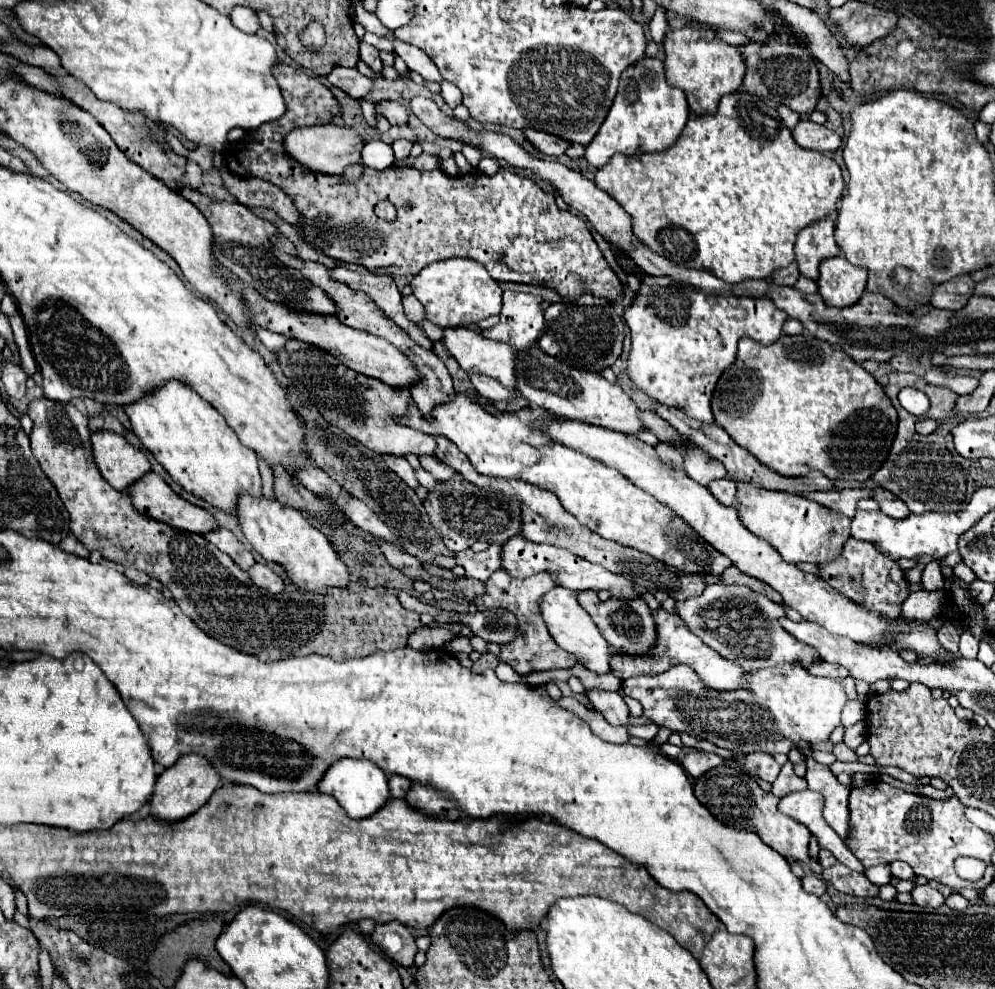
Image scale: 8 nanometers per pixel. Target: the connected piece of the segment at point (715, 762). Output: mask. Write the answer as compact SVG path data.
M688 751L682 757L682 767L692 777L700 777L704 771L708 771L712 767L718 767L720 763L722 763L720 755L716 755L716 753L704 753L704 751Z

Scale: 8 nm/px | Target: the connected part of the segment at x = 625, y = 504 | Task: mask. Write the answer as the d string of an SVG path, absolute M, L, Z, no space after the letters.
M456 393L452 401L432 409L432 421L424 419L414 399L408 399L406 415L396 421L428 435L450 439L470 459L474 469L486 477L520 479L554 493L568 513L604 539L644 551L686 573L720 575L732 565L712 545L700 539L690 525L672 513L672 509L658 503L656 497L638 489L620 471L556 443L548 433L540 431L540 427L532 425L534 419L550 419L550 413L544 409L520 409L516 413L492 415L468 393Z

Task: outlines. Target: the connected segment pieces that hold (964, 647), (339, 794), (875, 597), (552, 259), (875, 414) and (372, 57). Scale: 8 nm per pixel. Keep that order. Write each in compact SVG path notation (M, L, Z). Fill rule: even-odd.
M964 631L959 640L959 652L965 659L976 659L979 650L979 641L969 631Z
M338 759L338 761L334 761L328 767L328 771L322 775L318 791L336 797L336 801L346 809L346 813L352 819L364 819L368 815L374 815L390 797L388 779L386 779L384 771L380 771L380 767L376 767L372 761L366 761L366 759Z
M850 537L836 559L828 563L820 563L818 567L820 567L818 577L822 577L840 595L846 595L852 603L860 603L868 611L876 611L882 619L896 619L900 615L902 581L908 581L908 579L900 569L900 565L892 561L888 555L882 555L880 551L876 551L872 543L864 543Z
M276 63L272 67L272 73L280 85L286 103L286 113L272 123L264 123L256 131L246 131L246 135L240 141L228 143L222 149L222 157L230 173L238 177L260 177L286 191L286 195L300 211L300 217L304 219L304 223L298 225L302 239L312 249L320 249L330 259L356 263L366 267L368 271L378 271L380 275L390 273L394 277L416 275L432 261L442 261L450 257L470 257L484 263L484 267L490 271L490 277L496 281L532 285L546 285L554 281L554 285L546 287L552 287L564 303L572 303L584 293L592 293L608 301L616 301L624 293L618 275L606 263L586 223L570 211L560 211L554 201L554 193L546 193L538 183L510 169L500 169L492 177L484 173L466 173L452 177L440 169L418 171L414 167L390 165L384 171L376 171L364 167L362 177L356 183L348 183L340 175L332 177L308 171L284 151L284 137L300 125L332 123L336 117L342 115L342 109L336 97L330 93L330 89L326 89L318 79L284 63ZM378 201L390 201L396 207L398 215L394 221L382 221L376 217L374 207Z
M782 335L772 345L762 345L762 343L758 343L750 337L740 339L738 357L736 357L734 365L722 373L722 377L716 385L716 391L714 391L714 397L712 397L712 413L714 413L714 421L720 427L724 427L728 431L728 435L736 443L740 443L740 447L752 451L766 467L772 467L780 475L784 475L784 477L802 477L802 475L808 475L810 471L816 469L816 471L822 471L832 481L834 479L846 479L846 481L860 481L862 483L862 481L870 479L880 469L880 465L886 461L886 457L890 453L890 447L892 447L892 441L896 437L896 427L898 427L898 413L896 413L892 401L886 397L882 385L878 385L876 379L860 367L860 363L856 363L850 355L840 351L840 347L834 347L826 341L820 341L820 339L810 337L810 335L794 335L794 337Z
M360 43L360 59L374 71L374 73L380 73L382 71L382 61L378 57L378 51L366 43Z

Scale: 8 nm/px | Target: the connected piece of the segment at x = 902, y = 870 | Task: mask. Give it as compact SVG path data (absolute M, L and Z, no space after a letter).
M896 861L896 863L890 863L890 867L892 867L892 875L894 875L896 879L910 879L910 881L916 881L916 875L914 875L912 867L908 867L906 863Z

